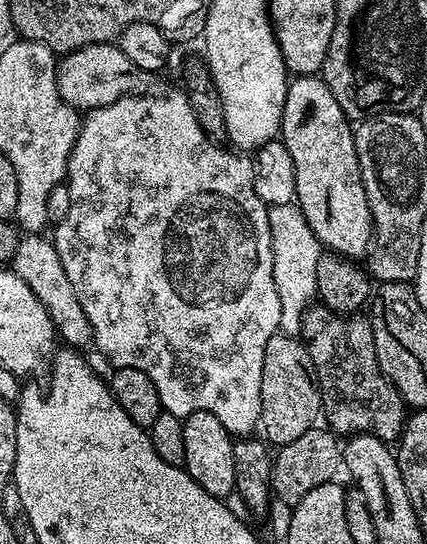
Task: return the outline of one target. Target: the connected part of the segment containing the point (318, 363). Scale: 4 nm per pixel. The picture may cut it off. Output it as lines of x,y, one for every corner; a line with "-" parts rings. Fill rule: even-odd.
321,304
311,305
302,321
301,339
312,356
318,386
322,390
322,409
329,429
338,436
359,432
375,434
394,444
406,427
408,407
400,391
384,376
374,347
374,324
369,317
334,314

